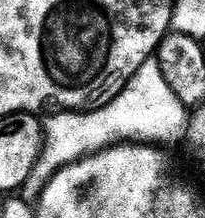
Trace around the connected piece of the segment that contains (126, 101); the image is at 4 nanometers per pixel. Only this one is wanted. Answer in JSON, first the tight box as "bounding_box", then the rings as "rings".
{"bounding_box":[91,58,189,148],"rings":[[[152,58],[137,70],[137,74],[126,84],[125,90],[121,94],[114,97],[112,101],[107,101],[102,107],[91,110],[94,116],[107,112],[107,122],[119,122],[121,126],[107,126],[109,130],[115,128],[115,132],[109,132],[109,140],[107,140],[107,148],[114,147],[128,142],[175,142],[184,139],[187,133],[189,123],[189,112],[185,105],[181,103],[175,92],[171,90],[171,86],[167,84],[161,67],[157,59]]]}

